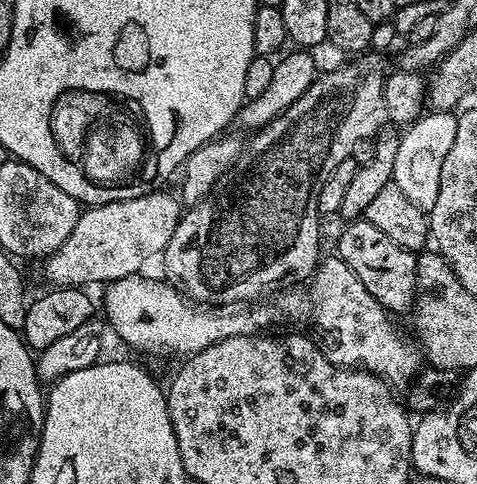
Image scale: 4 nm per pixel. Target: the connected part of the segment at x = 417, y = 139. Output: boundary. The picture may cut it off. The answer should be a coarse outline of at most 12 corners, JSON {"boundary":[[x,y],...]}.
{"boundary":[[428,111],[399,134],[392,184],[414,207],[438,201],[457,114]]}

